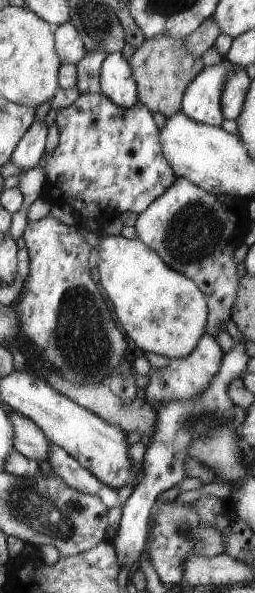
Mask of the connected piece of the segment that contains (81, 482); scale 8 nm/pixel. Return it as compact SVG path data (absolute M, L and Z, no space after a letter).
M52 445L51 452L47 456L47 461L54 474L61 476L65 480L65 484L69 484L71 488L75 488L77 492L85 492L85 494L98 496L103 500L103 504L108 509L119 504L119 500L117 500L118 490L113 490L107 484L103 484L101 480L97 480L96 476L93 476L86 468L83 468L63 448Z

